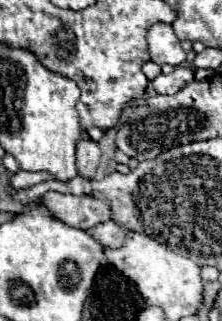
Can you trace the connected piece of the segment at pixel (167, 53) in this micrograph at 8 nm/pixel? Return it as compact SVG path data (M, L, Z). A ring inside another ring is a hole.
M156 22L148 28L148 46L150 46L150 58L156 64L172 64L178 66L186 60L186 52L180 46L180 40L176 38L170 24Z

